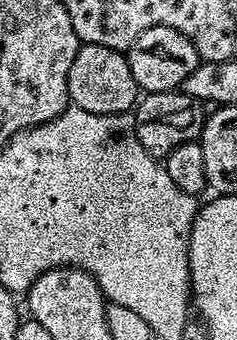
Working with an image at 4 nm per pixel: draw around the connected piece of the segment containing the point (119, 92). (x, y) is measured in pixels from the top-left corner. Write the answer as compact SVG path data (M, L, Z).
M80 45L69 68L67 97L70 105L85 108L85 112L126 114L136 105L140 94L140 88L133 80L133 72L129 68L124 51L104 46Z

